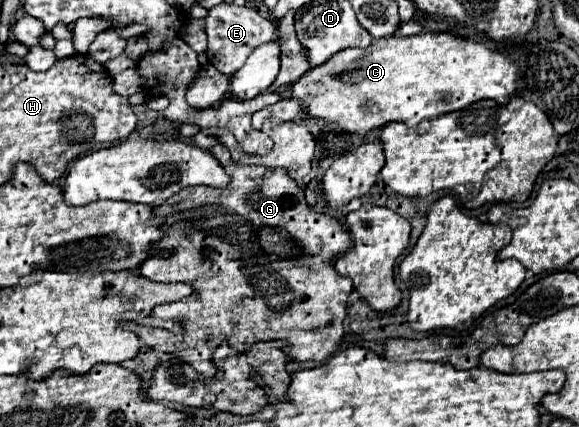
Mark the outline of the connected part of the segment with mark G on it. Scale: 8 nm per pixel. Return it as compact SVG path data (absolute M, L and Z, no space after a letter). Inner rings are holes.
M233 164L231 176L241 178L241 186L231 184L223 190L215 190L217 198L213 202L203 202L197 208L193 208L189 202L175 206L163 204L157 208L157 216L169 216L169 226L165 226L161 248L169 248L173 254L169 258L153 256L139 266L139 274L149 280L185 282L195 286L195 292L199 292L199 296L187 296L179 302L157 306L153 310L153 316L157 318L179 318L183 322L183 334L139 326L133 322L123 324L123 328L137 332L143 344L153 350L179 356L207 378L213 378L217 372L213 352L221 342L227 342L237 352L249 352L249 348L257 342L285 340L287 348L293 352L287 354L287 358L299 362L325 360L337 350L343 338L343 320L347 316L349 294L353 292L353 282L339 276L333 266L333 260L339 254L345 254L351 246L347 230L333 216L315 212L311 206L307 206L303 188L299 188L283 168ZM187 330L197 330L195 348L185 348L185 342L189 344L189 340L185 340Z

